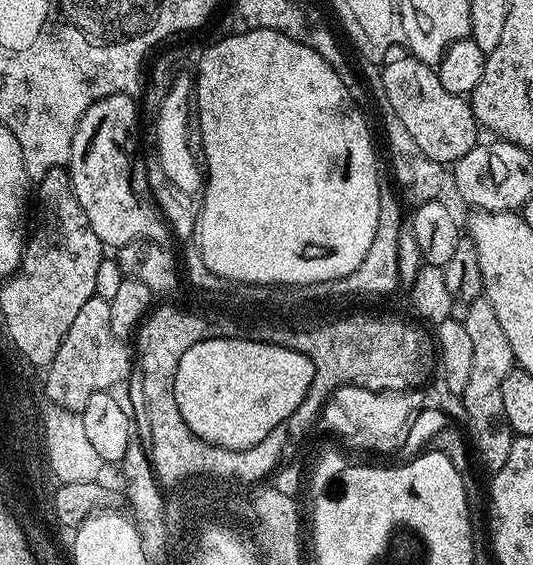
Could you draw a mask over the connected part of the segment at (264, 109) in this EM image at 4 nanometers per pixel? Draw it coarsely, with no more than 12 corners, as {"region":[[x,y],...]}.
{"region":[[272,30],[199,58],[205,260],[350,276],[379,166],[347,83]]}

